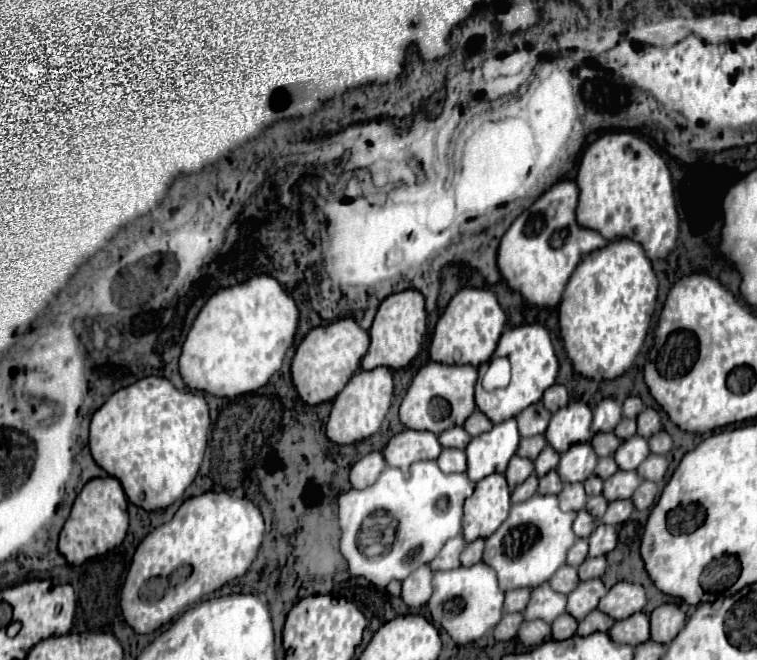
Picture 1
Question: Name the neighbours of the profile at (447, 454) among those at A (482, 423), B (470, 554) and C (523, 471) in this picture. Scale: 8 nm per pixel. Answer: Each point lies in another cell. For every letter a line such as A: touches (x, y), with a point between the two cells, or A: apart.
A: apart
B: apart
C: apart

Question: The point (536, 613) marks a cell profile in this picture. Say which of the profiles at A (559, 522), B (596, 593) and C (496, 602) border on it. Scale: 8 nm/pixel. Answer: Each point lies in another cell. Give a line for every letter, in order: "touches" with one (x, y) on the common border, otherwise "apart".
A: touches (539, 585)
B: touches (566, 603)
C: apart

